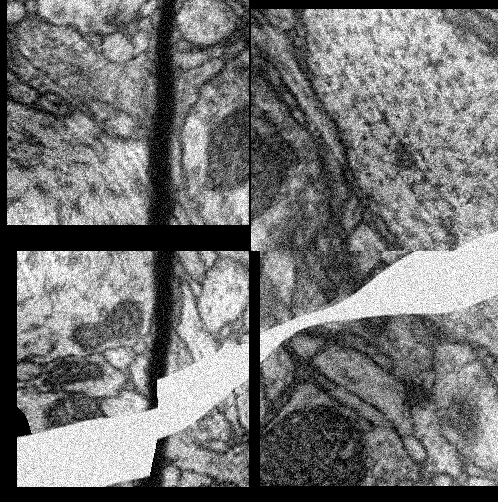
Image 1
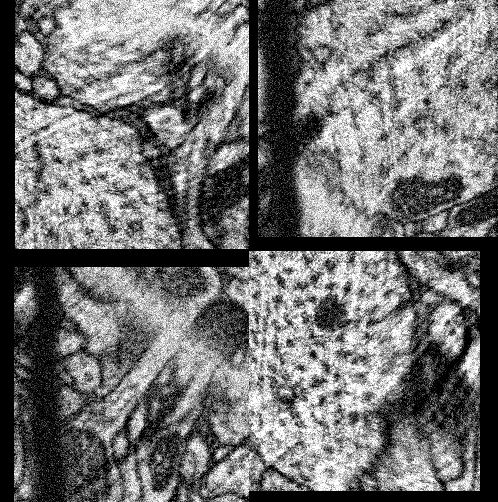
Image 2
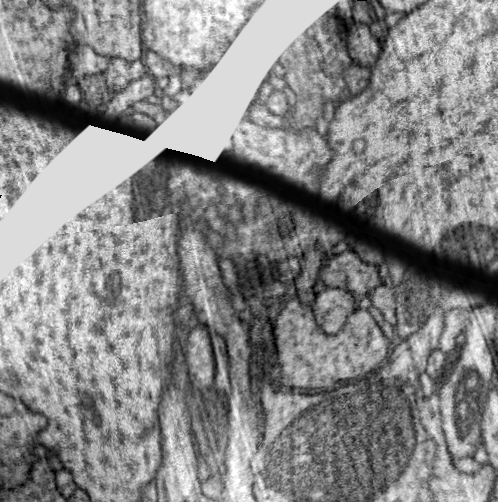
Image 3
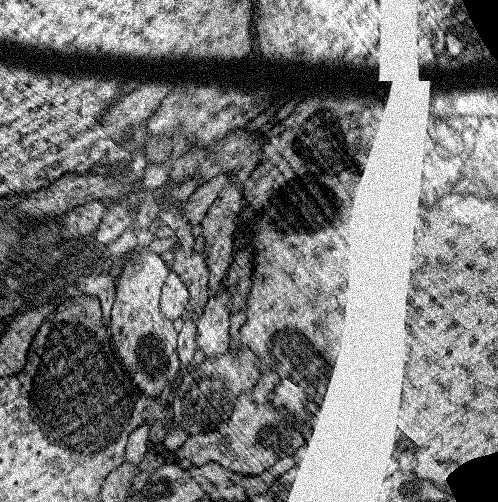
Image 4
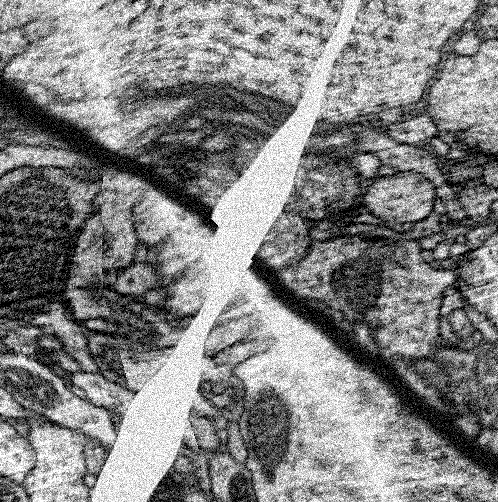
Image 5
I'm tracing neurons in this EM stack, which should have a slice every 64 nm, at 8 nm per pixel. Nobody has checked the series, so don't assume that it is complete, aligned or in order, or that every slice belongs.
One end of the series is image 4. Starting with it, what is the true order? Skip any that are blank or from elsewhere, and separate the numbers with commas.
4, 5, 3, 2, 1

